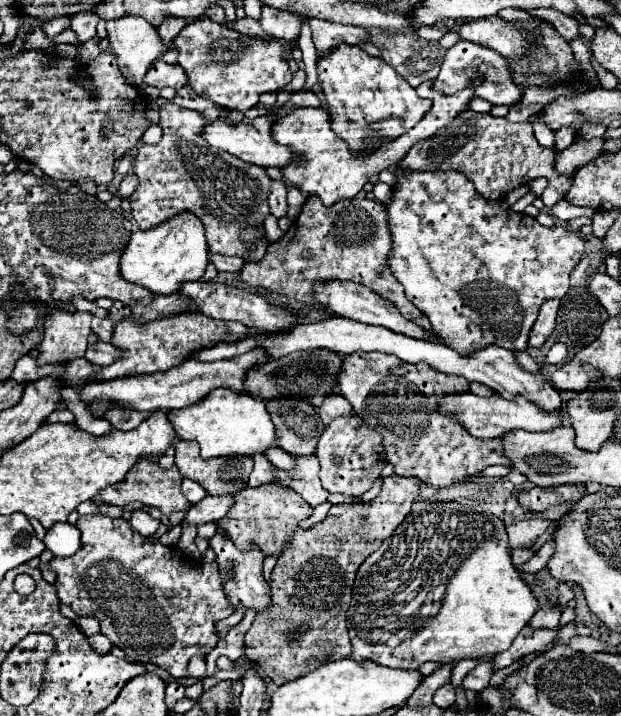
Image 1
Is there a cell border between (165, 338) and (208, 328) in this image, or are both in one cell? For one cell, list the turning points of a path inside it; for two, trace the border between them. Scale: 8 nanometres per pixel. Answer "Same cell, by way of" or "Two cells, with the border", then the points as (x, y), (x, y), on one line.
Same cell, by way of (180, 325)

